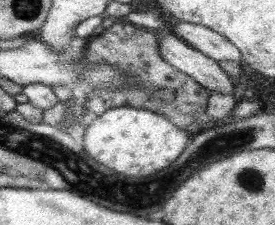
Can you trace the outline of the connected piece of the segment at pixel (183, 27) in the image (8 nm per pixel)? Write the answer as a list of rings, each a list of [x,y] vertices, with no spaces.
[[[180,21],[176,25],[172,25],[171,32],[184,43],[190,44],[190,47],[210,56],[210,59],[216,61],[232,60],[241,64],[239,49],[223,35],[209,27]]]

